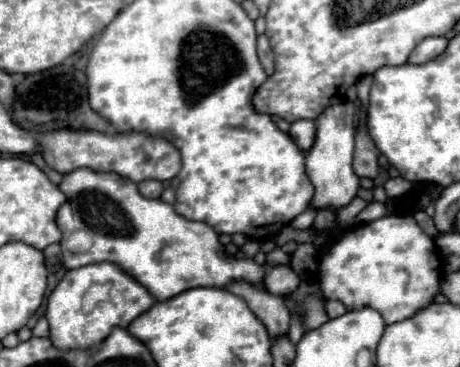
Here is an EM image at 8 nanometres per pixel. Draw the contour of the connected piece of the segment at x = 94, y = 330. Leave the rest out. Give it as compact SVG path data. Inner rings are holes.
M97 262L75 270L67 270L47 300L45 316L51 328L49 338L53 340L53 344L57 344L57 348L93 348L95 344L105 340L105 336L109 336L109 332L115 326L127 328L129 322L135 320L141 312L149 310L153 302L155 302L153 296L149 296L149 292L145 292L145 288L141 288L141 284L137 284L131 276L125 276L125 272L121 272L121 268L117 268L115 264ZM105 282L111 282L111 292L109 292L111 298L95 306L89 314L83 314L81 298L87 292L87 288L91 284L105 284Z

